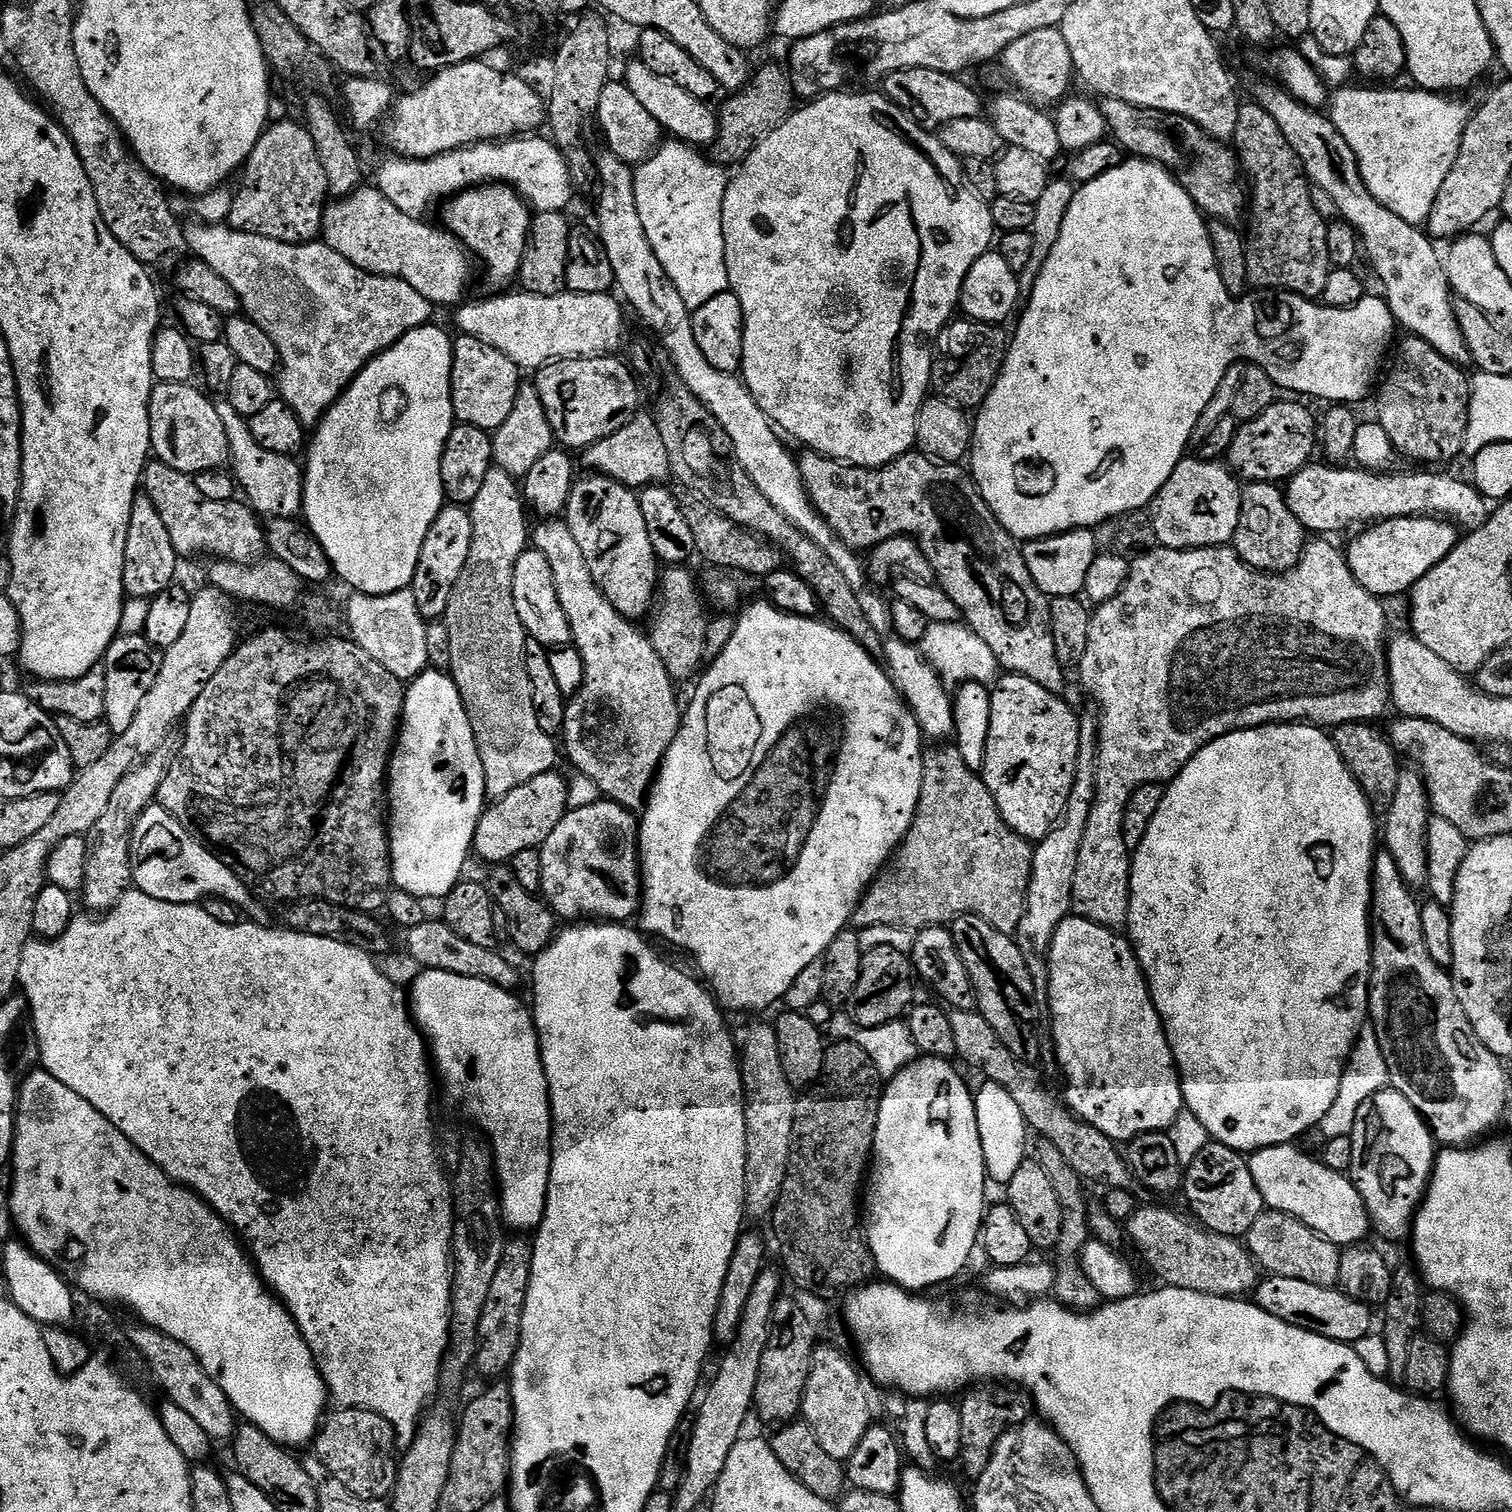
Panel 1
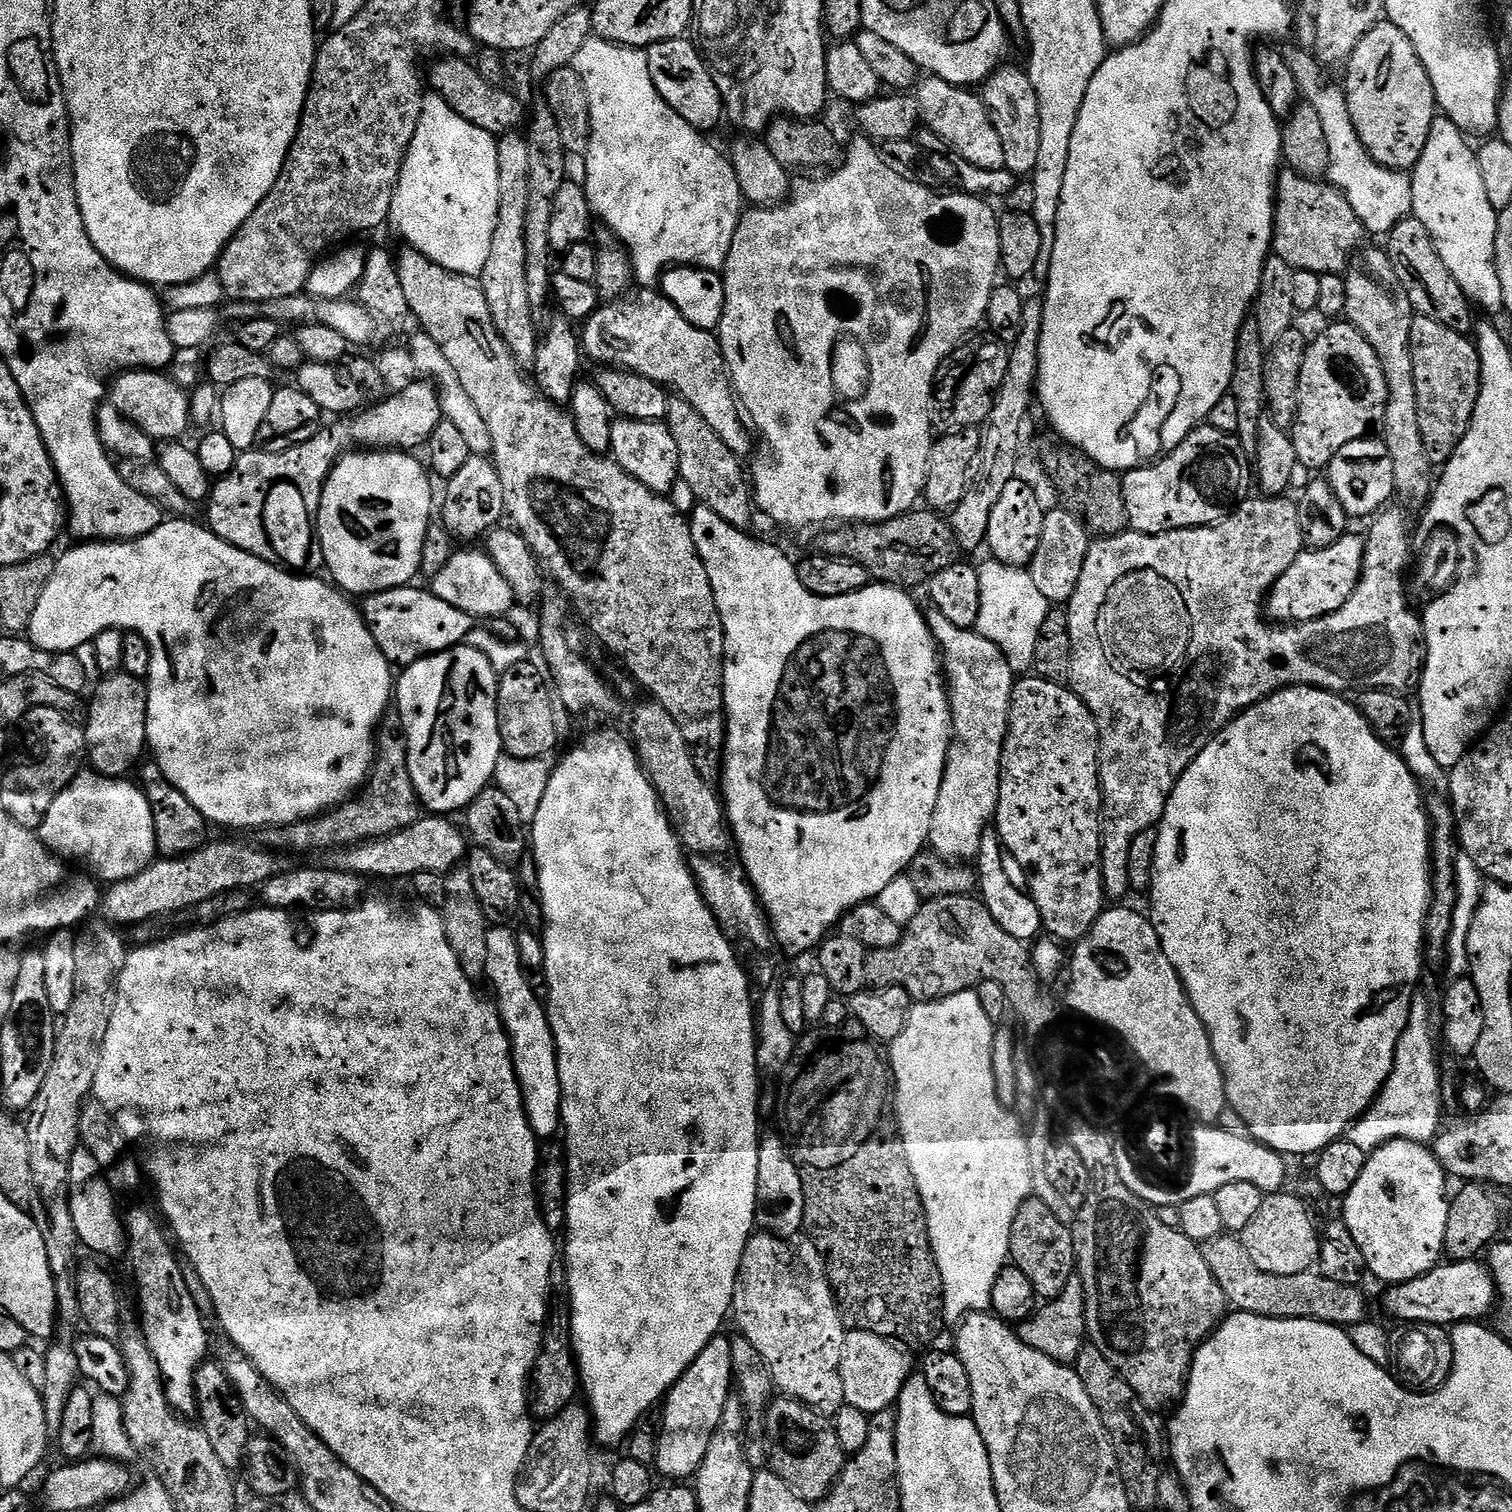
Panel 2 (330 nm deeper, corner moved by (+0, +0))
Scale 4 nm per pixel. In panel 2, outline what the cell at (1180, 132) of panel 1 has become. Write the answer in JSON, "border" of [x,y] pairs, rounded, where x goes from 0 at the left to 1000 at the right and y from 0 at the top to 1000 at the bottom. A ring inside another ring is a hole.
{"border":[[[849,112],[844,120],[844,146],[841,167],[856,179],[888,181],[903,161],[903,154],[889,128],[873,118]]]}

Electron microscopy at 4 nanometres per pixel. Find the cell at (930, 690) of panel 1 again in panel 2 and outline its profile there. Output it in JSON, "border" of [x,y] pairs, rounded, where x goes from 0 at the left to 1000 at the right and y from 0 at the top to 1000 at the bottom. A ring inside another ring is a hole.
{"border":[[[618,403],[614,404],[612,409],[614,416],[619,423],[619,428],[623,432],[623,444],[626,448],[627,464],[630,468],[631,487],[624,507],[620,530],[618,533],[618,541],[615,544],[614,558],[618,565],[624,566],[628,570],[640,570],[640,568],[642,569],[647,566],[648,556],[657,544],[660,533],[661,507],[663,496],[667,485],[671,442],[668,438],[665,438],[663,430],[660,430],[657,425],[647,421],[645,417],[631,414],[631,411],[628,411],[623,405]]]}

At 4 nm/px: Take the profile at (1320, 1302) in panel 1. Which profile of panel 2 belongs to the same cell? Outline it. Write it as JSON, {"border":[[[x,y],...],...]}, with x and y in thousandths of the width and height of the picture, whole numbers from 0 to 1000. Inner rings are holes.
{"border":[[[962,833],[953,835],[943,843],[929,849],[924,849],[917,853],[915,865],[926,873],[931,873],[932,876],[952,876],[962,877],[969,874],[979,874],[990,864],[989,847],[981,835],[976,833]]]}

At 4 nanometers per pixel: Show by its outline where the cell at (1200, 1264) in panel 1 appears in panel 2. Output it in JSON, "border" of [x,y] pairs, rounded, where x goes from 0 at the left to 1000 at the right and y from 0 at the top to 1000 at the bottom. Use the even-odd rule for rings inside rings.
{"border":[[[815,816],[805,817],[796,823],[796,826],[800,843],[806,845],[808,856],[811,856],[813,863],[817,867],[846,873],[871,873],[884,877],[903,875],[905,860],[899,855],[899,851],[894,852],[888,851],[886,848],[880,848],[880,845],[874,844],[870,840],[853,844],[837,843],[837,840],[832,840],[832,837],[827,835],[827,829],[824,829],[823,823]]]}

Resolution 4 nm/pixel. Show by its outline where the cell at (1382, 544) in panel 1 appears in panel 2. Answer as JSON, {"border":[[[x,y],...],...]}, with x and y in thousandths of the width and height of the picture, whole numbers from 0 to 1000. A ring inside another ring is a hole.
{"border":[[[890,353],[887,357],[882,358],[882,361],[860,364],[856,369],[853,377],[851,377],[848,382],[845,382],[837,395],[837,405],[842,411],[863,413],[890,401],[899,384],[899,378],[902,376],[903,355],[894,354]]]}

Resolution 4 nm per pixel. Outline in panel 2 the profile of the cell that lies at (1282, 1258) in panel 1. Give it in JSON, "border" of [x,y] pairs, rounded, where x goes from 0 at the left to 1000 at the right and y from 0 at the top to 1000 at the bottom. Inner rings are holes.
{"border":[[[852,787],[837,790],[835,800],[832,800],[832,804],[823,815],[819,815],[819,819],[824,829],[827,829],[827,835],[829,835],[832,840],[837,840],[837,843],[853,844],[867,841],[873,832],[874,815],[872,812],[870,815],[870,810],[864,798],[858,792],[854,791]]]}

